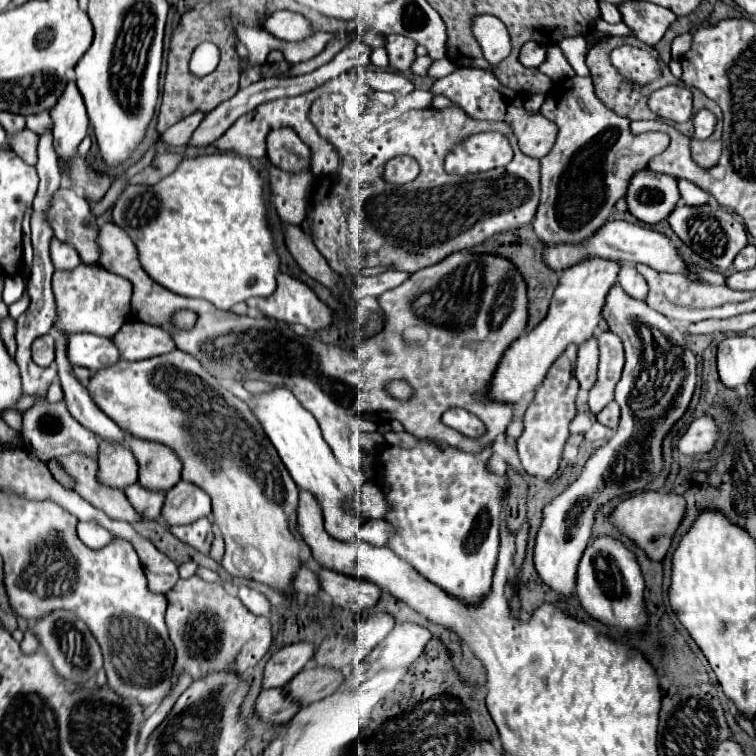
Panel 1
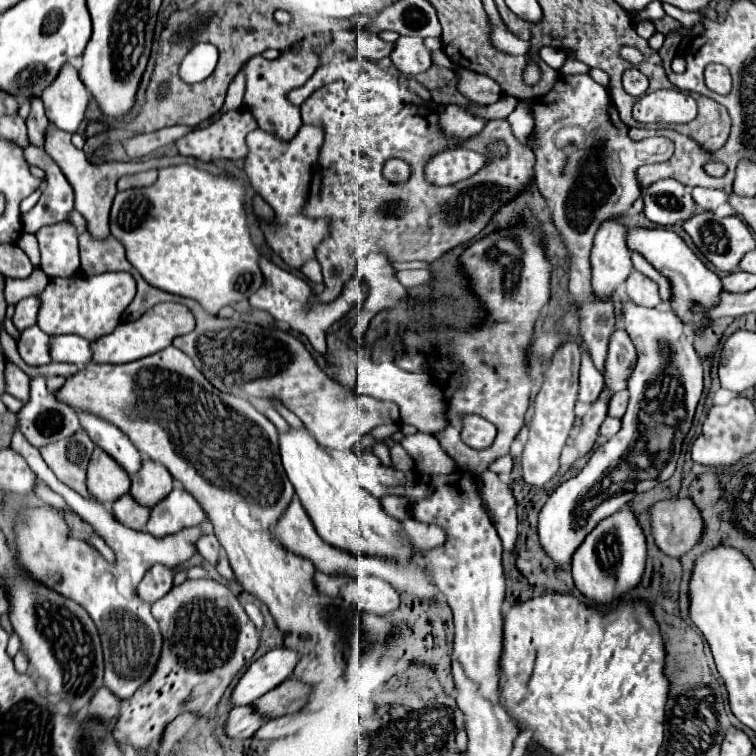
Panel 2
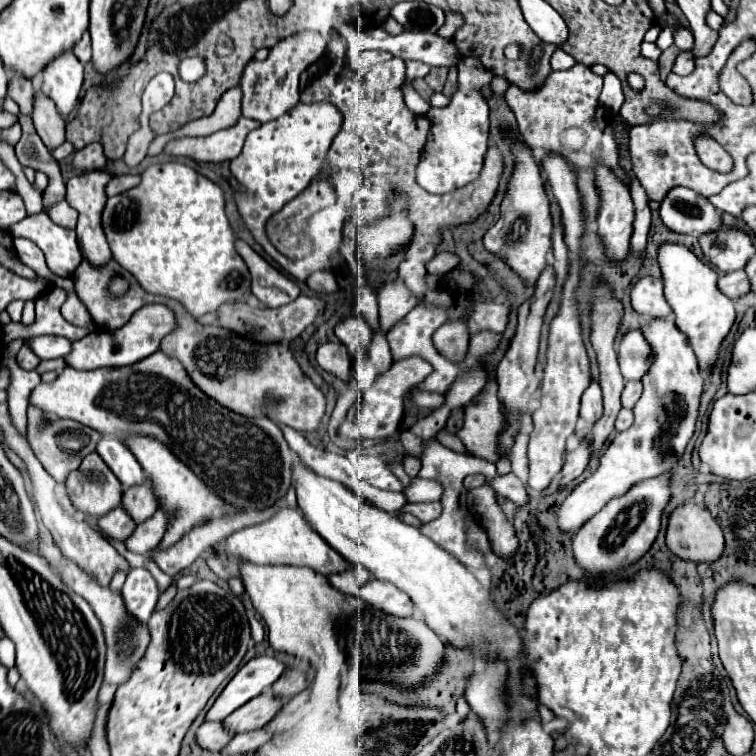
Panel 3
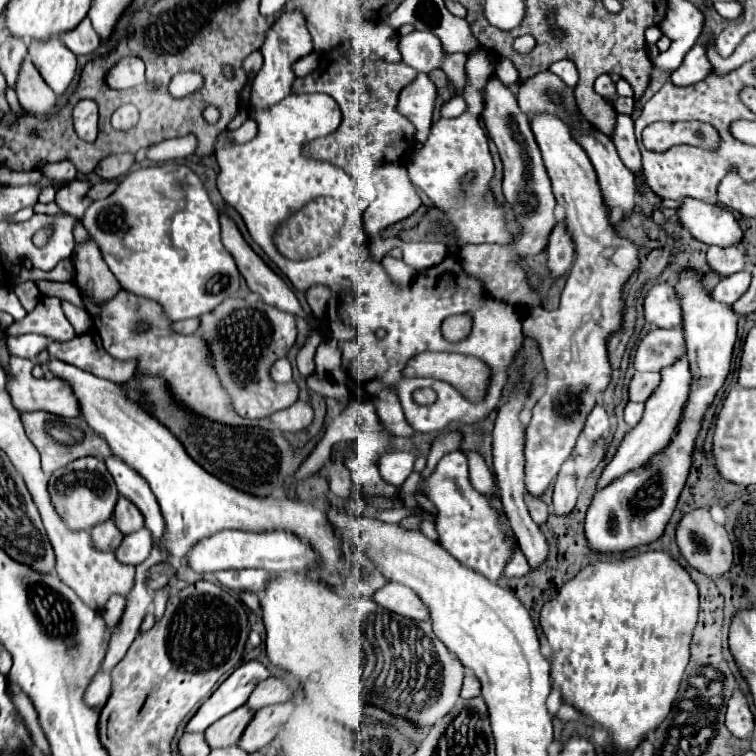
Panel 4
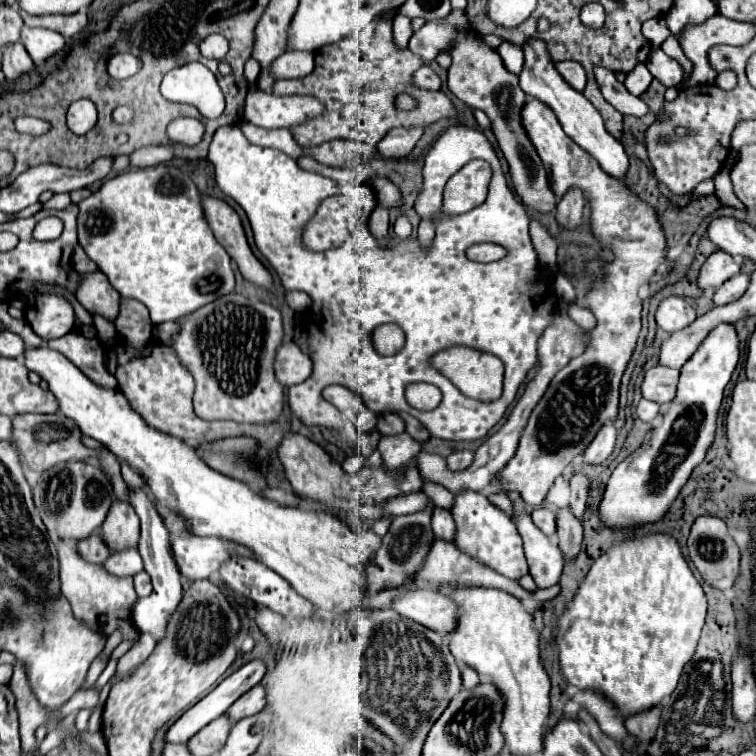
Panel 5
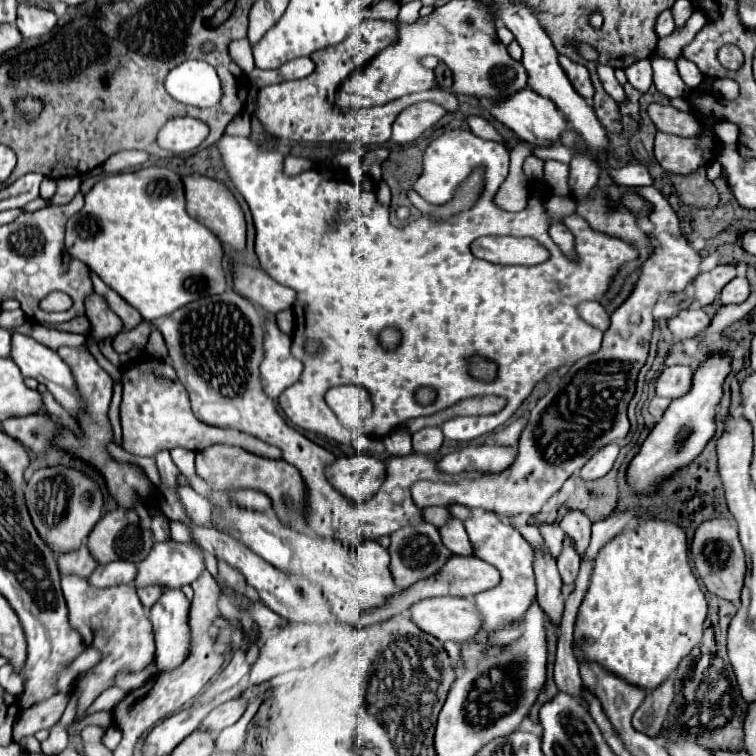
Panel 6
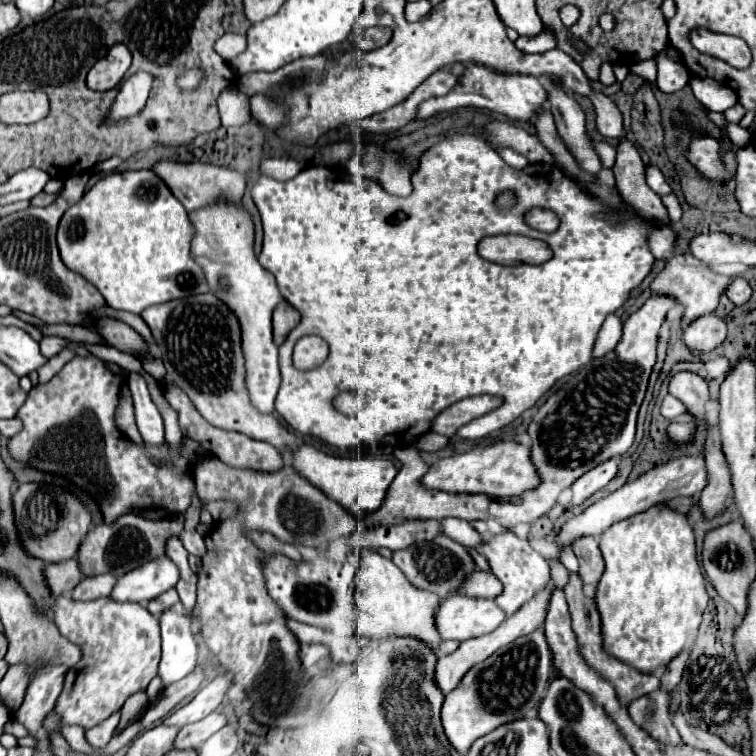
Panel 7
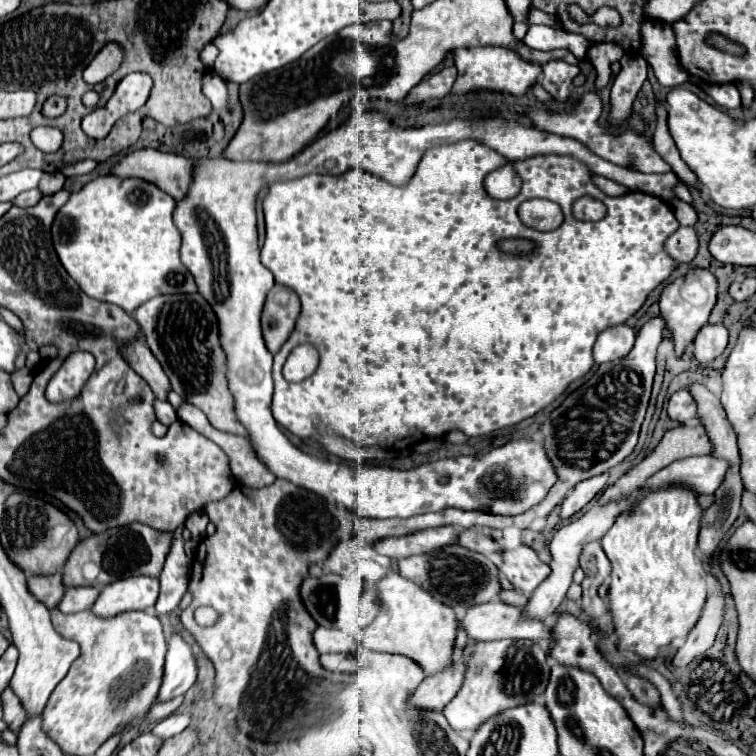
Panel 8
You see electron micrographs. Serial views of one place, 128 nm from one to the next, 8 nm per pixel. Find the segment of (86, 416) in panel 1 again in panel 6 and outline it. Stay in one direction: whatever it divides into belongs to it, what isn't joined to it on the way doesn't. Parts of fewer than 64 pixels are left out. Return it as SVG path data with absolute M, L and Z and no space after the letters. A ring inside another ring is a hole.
M164 588L164 596L148 610L156 634L156 668L158 672L176 670L190 652L190 602L180 590Z

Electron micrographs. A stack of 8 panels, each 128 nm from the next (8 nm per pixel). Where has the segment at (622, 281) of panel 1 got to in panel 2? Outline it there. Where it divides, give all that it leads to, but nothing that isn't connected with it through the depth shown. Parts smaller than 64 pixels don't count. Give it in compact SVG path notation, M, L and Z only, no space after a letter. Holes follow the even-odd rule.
M632 272L628 276L626 294L638 306L658 308L662 304L662 298L660 298L660 292L658 292L658 284L652 282L648 276L644 276L640 272Z

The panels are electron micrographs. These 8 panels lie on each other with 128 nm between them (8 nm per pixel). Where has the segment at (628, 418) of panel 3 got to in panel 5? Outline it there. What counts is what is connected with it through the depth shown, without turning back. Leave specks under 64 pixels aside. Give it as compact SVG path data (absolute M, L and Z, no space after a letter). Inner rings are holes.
M640 400L638 408L636 408L636 414L644 422L654 422L660 416L660 406L656 402L650 402L650 400Z

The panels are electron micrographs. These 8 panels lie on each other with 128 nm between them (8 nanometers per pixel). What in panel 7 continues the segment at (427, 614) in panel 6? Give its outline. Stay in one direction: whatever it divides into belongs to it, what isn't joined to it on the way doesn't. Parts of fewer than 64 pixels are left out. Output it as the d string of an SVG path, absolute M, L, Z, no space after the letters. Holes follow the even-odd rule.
M456 594L440 602L440 612L436 614L436 626L440 628L442 640L470 640L494 632L506 614L496 606L494 600L468 598Z

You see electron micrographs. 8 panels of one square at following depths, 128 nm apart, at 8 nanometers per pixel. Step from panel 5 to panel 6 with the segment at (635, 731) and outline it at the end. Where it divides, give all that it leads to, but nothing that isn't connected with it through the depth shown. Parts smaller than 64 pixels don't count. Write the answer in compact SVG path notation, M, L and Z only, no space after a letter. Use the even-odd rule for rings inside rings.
M669 679L644 698L640 708L634 712L632 726L650 738L658 738L673 698L674 683Z

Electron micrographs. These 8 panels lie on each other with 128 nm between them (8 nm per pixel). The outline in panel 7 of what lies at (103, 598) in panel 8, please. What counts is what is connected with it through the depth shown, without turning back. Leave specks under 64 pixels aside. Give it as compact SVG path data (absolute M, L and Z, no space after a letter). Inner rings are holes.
M160 556L160 560L152 560L134 568L116 580L110 598L116 602L138 602L146 606L150 600L176 586L180 578L178 568L168 556Z

